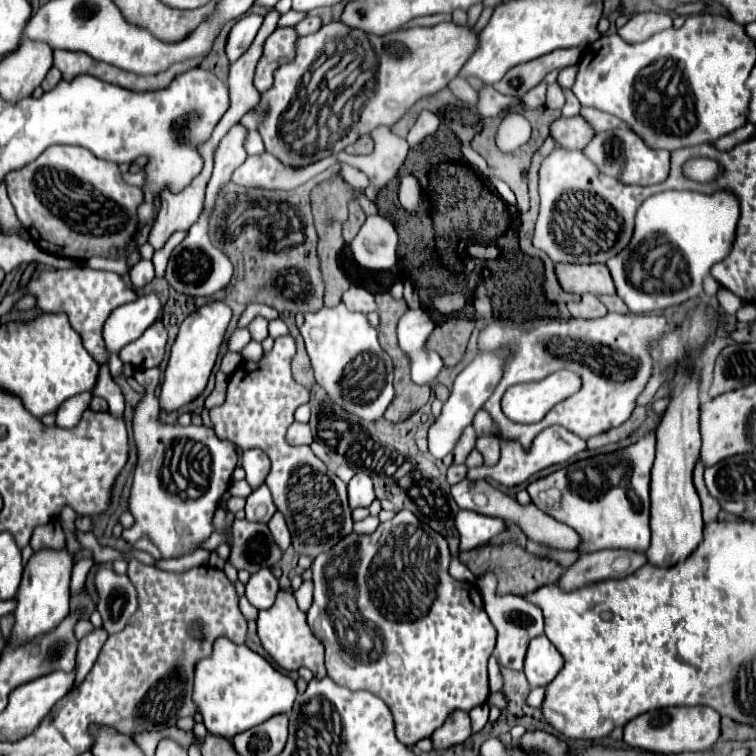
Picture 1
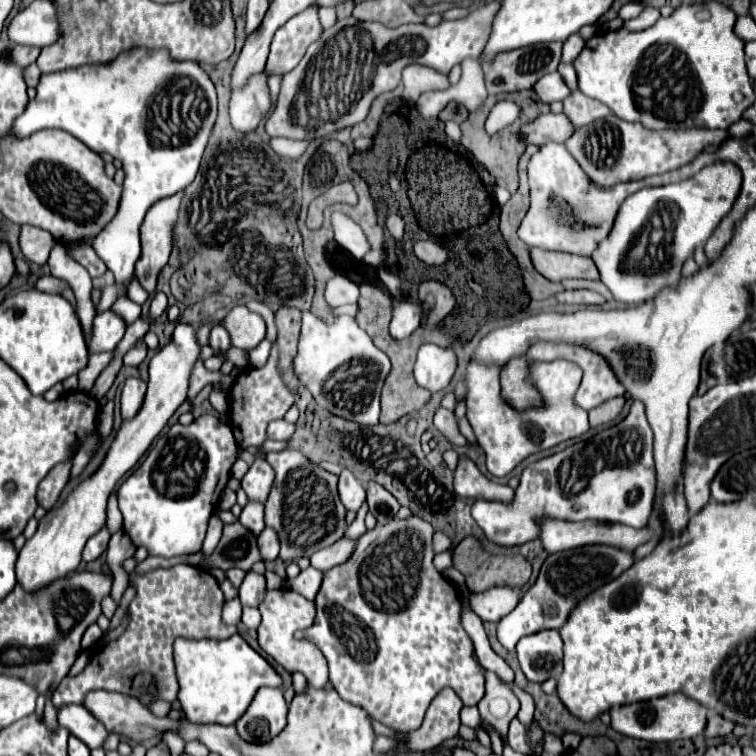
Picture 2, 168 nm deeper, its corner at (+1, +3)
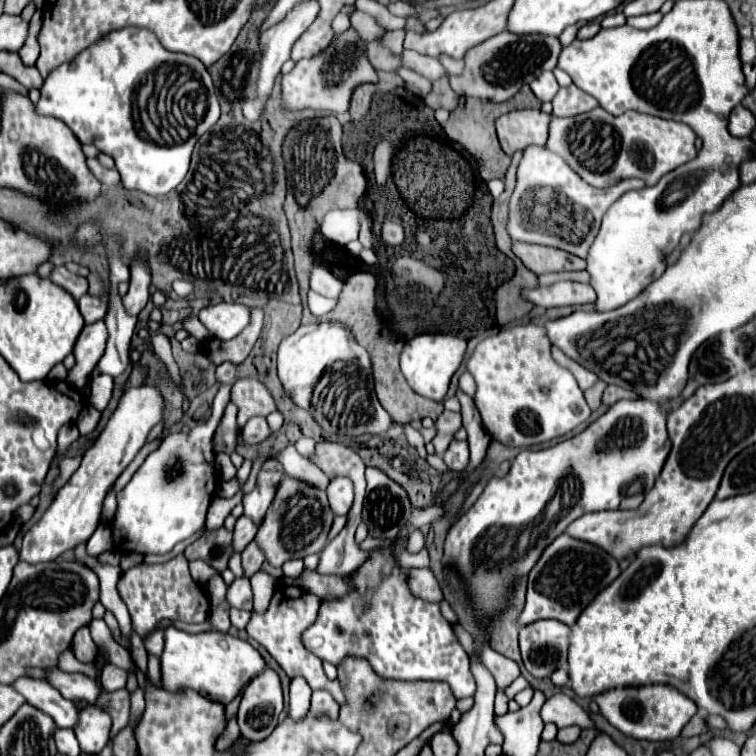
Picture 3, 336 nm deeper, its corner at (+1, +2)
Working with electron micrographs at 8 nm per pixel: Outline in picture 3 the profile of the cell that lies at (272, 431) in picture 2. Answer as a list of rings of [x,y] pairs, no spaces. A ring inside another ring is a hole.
[[[252,417],[246,423],[246,427],[242,429],[242,433],[244,433],[244,441],[248,445],[258,445],[258,443],[266,441],[272,435],[272,429],[270,429],[266,417]]]

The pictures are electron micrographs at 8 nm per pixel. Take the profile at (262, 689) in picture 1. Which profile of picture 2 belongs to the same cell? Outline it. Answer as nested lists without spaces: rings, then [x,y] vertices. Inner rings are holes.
[[[234,634],[230,638],[204,640],[174,640],[174,666],[178,678],[178,700],[186,718],[194,724],[234,724],[250,706],[254,692],[260,686],[282,686],[276,670],[248,642]]]

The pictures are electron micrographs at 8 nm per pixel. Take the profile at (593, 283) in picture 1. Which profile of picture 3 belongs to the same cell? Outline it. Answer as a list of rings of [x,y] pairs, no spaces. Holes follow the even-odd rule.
[[[514,243],[512,251],[516,257],[536,275],[554,273],[554,271],[584,271],[586,261],[566,253],[562,249],[544,247],[544,245],[528,245],[528,243]]]

